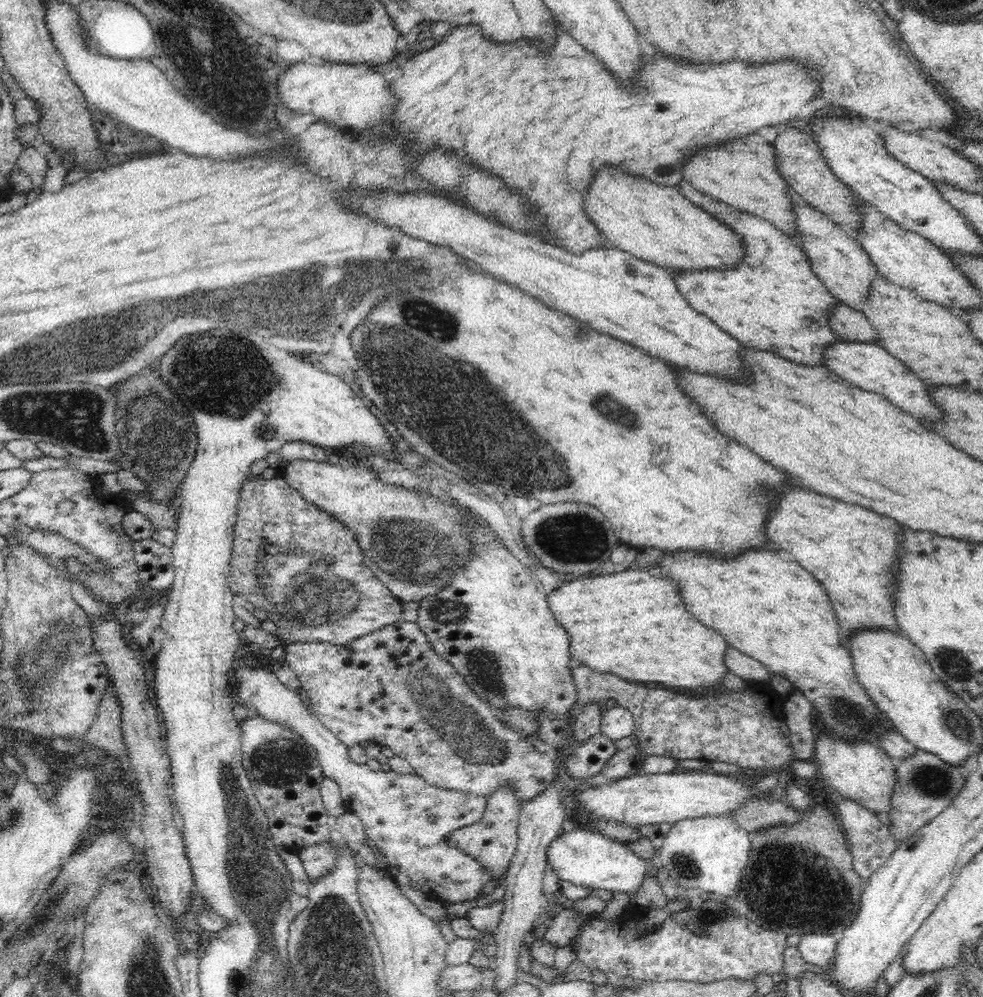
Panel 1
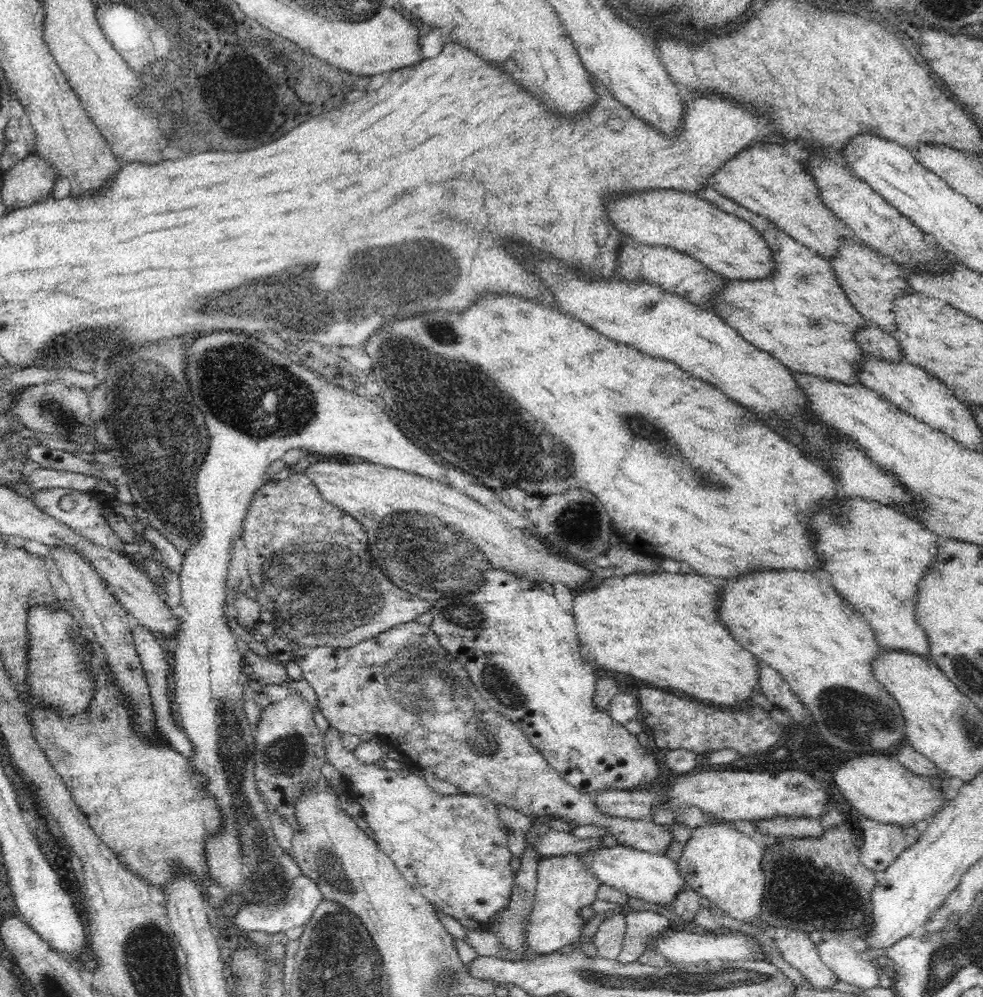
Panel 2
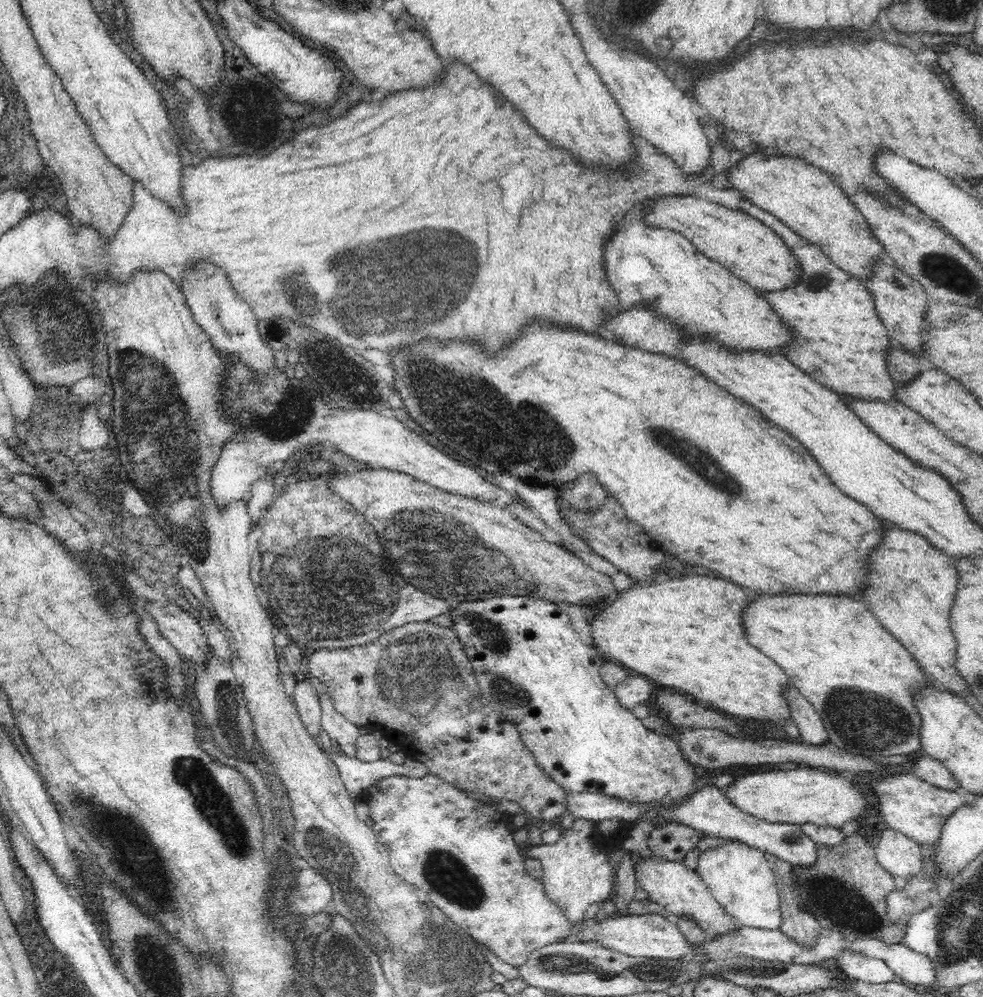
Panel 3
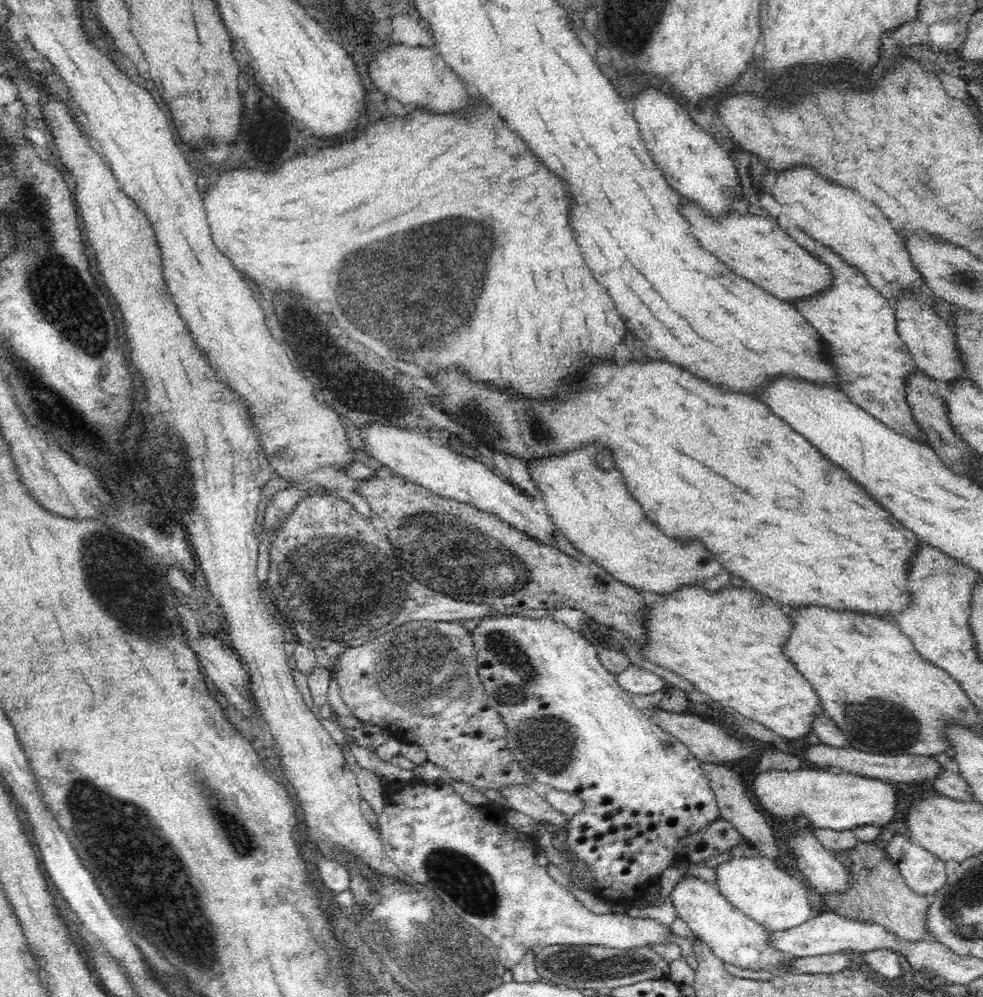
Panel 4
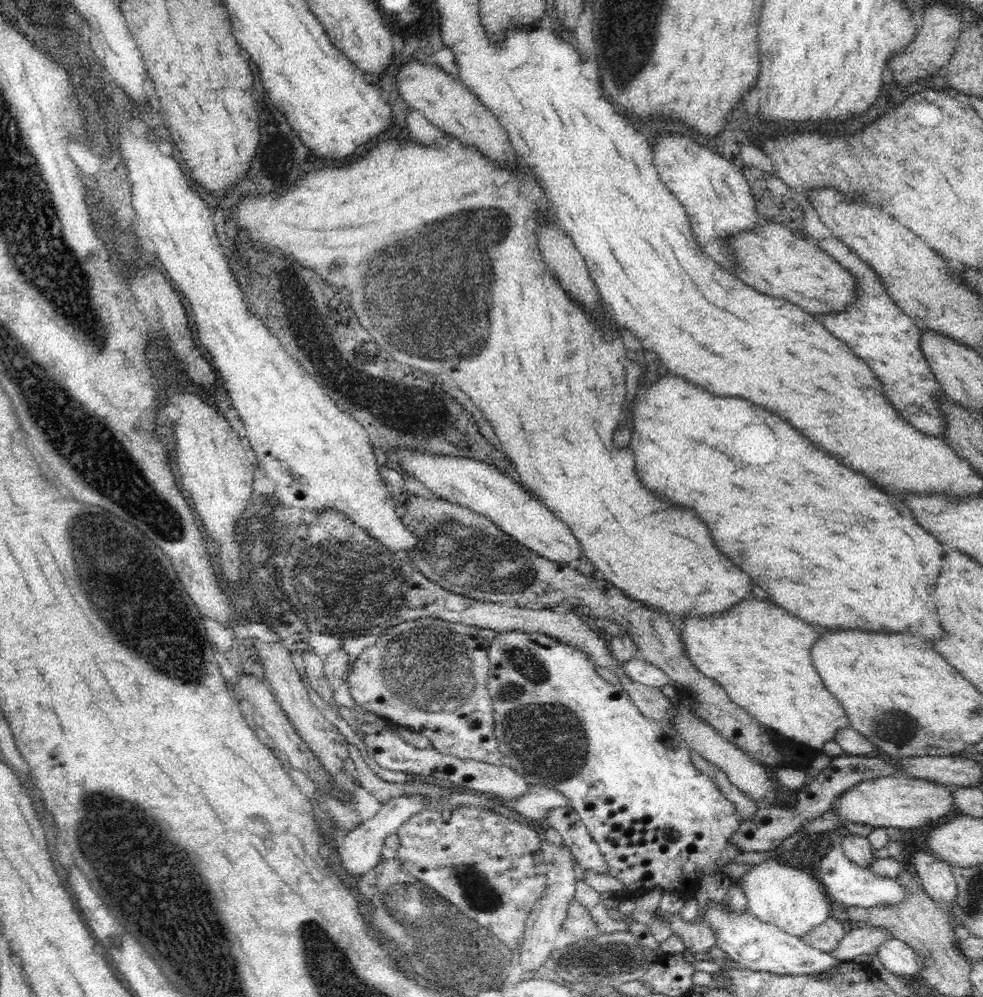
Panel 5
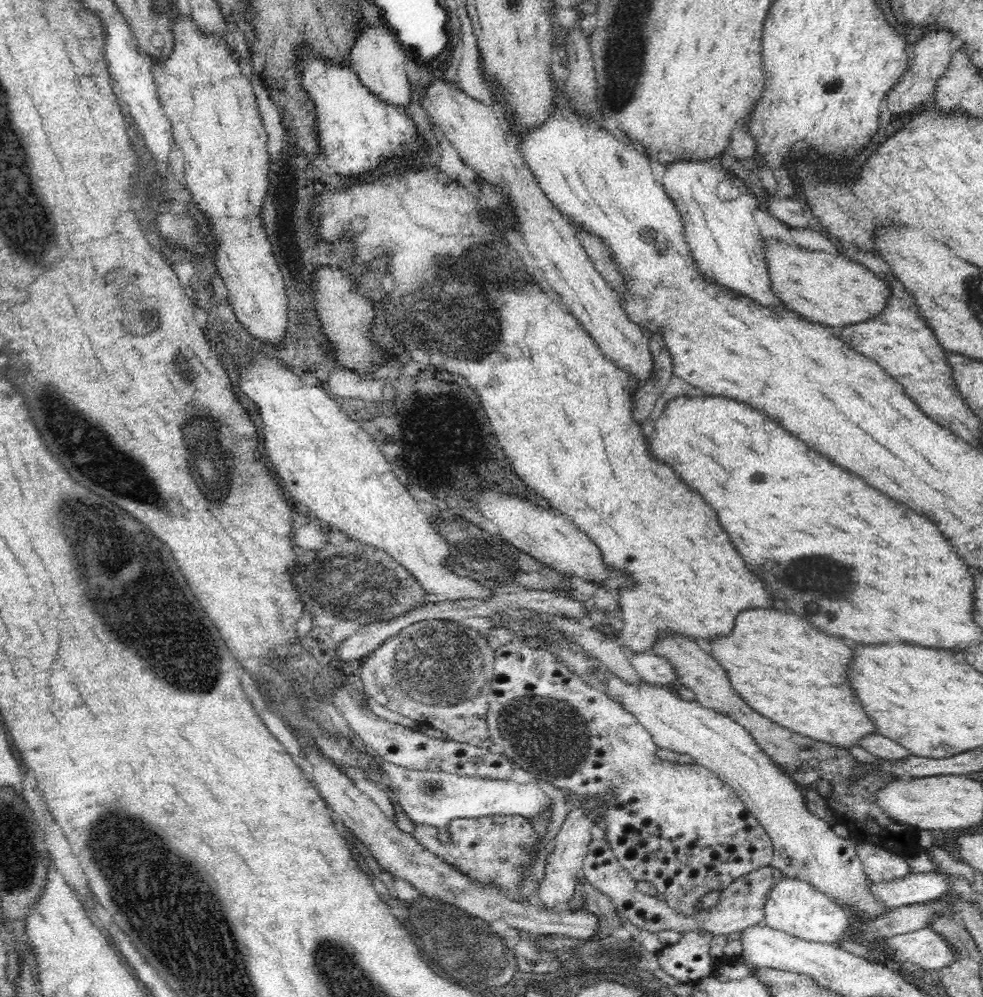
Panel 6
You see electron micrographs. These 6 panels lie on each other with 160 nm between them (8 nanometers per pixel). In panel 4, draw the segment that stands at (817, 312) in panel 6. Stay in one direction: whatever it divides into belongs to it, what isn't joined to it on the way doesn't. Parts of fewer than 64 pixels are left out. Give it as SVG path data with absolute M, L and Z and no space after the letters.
M681 197L679 211L693 227L694 238L702 248L720 259L732 272L780 300L805 299L831 285L829 268L794 242L777 220L751 215L742 209L714 218L702 205L684 197Z

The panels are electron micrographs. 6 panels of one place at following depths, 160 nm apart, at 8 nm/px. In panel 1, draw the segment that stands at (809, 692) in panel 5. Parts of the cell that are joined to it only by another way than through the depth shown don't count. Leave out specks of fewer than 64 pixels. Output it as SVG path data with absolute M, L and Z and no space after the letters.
M628 568L604 576L590 574L568 579L548 596L548 606L554 620L570 635L571 660L594 672L616 675L633 683L658 682L664 684L664 688L690 688L701 693L724 688L722 678L731 673L724 666L724 652L729 644L718 632L694 620L686 612L674 583L650 569Z

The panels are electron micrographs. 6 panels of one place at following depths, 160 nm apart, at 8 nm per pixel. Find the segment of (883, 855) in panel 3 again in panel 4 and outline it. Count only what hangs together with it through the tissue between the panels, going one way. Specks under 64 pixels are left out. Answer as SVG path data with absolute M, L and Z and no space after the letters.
M898 833L882 846L891 862L899 868L905 883L916 894L933 895L944 886L947 879L945 861L914 844L908 837Z

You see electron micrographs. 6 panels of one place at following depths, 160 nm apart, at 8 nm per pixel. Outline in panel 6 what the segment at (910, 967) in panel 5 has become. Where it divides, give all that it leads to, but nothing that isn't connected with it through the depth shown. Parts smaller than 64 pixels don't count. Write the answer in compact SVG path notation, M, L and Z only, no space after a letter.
M927 926L914 930L914 932L892 935L888 939L888 951L890 954L886 961L891 961L891 965L894 964L894 961L902 964L910 963L914 964L914 967L918 967L920 971L938 971L954 962L954 953L952 953L948 941L939 932L934 932Z

